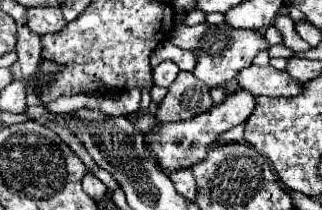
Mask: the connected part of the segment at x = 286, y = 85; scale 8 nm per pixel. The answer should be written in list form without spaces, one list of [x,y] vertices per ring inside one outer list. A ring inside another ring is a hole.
[[[251,65],[237,75],[237,83],[255,97],[295,97],[303,91],[303,83],[293,79],[287,71],[277,71],[271,65]]]

